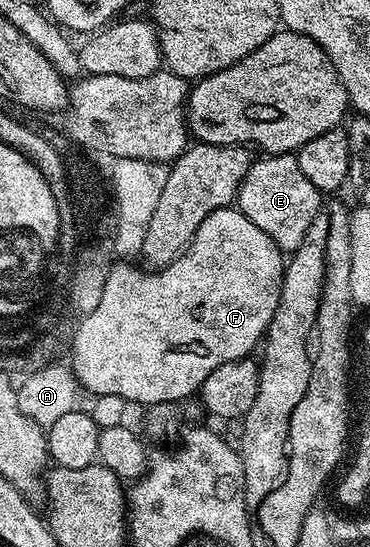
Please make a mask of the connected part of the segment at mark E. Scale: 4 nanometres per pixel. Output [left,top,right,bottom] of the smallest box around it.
[236,154,324,254]

